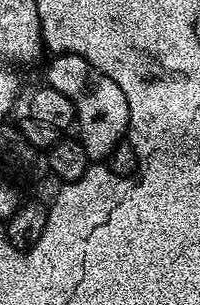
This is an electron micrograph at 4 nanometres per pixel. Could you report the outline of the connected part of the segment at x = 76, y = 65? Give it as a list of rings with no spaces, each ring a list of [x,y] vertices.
[[[58,53],[46,67],[45,86],[59,90],[72,101],[77,115],[76,129],[82,132],[80,142],[91,160],[109,160],[114,146],[127,138],[130,130],[130,106],[122,87],[96,70],[84,57]]]

